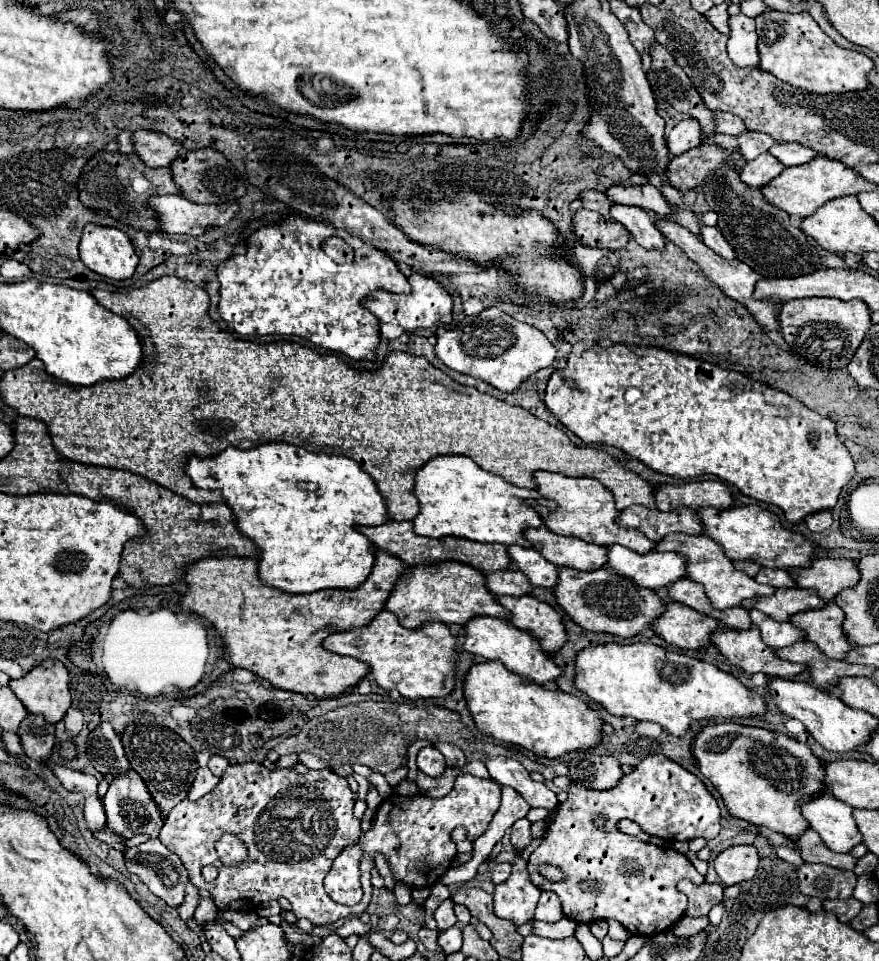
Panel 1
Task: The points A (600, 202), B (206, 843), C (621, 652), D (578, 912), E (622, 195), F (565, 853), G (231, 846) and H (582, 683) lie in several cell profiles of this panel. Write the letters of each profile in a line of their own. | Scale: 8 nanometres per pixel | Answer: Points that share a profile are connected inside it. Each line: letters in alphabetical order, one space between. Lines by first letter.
A
B
C H
D F
E
G

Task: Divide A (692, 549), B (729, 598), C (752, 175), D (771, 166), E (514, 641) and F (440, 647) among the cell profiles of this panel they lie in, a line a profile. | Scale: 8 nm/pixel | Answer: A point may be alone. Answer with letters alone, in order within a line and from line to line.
A B
C D
E
F

